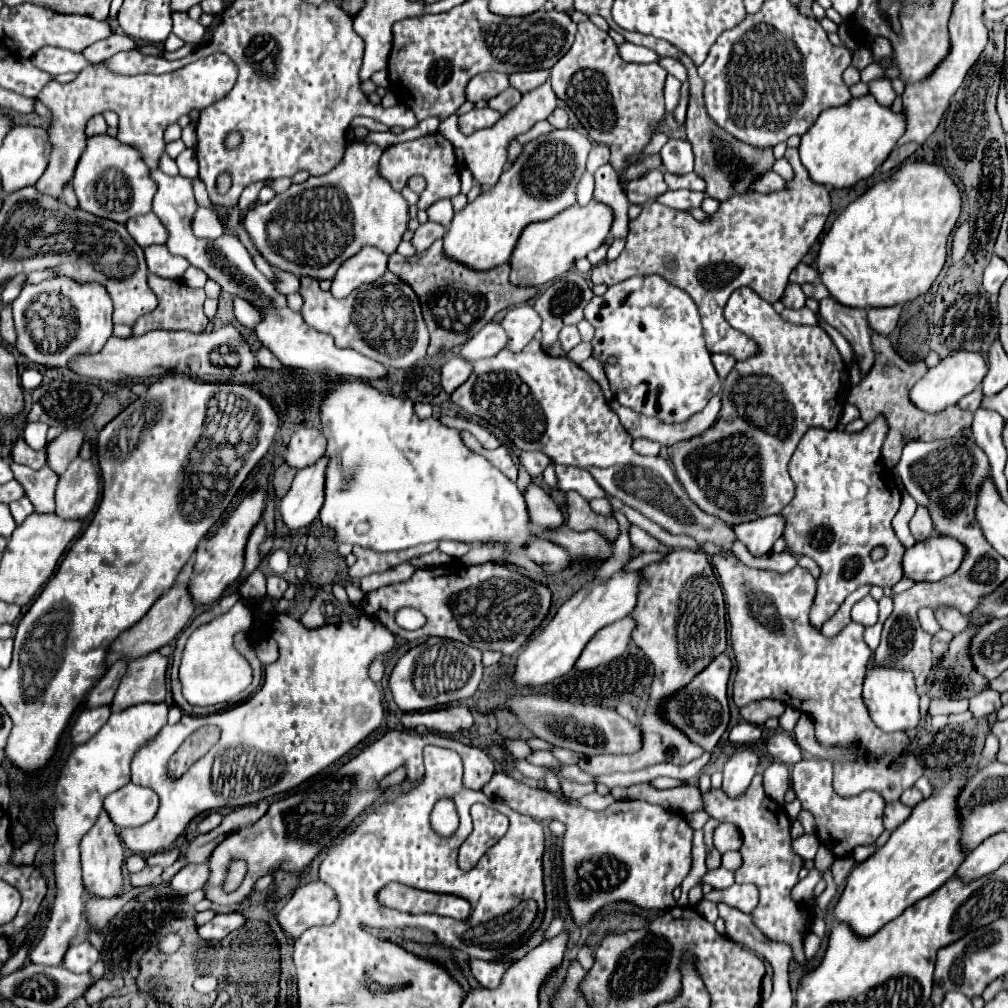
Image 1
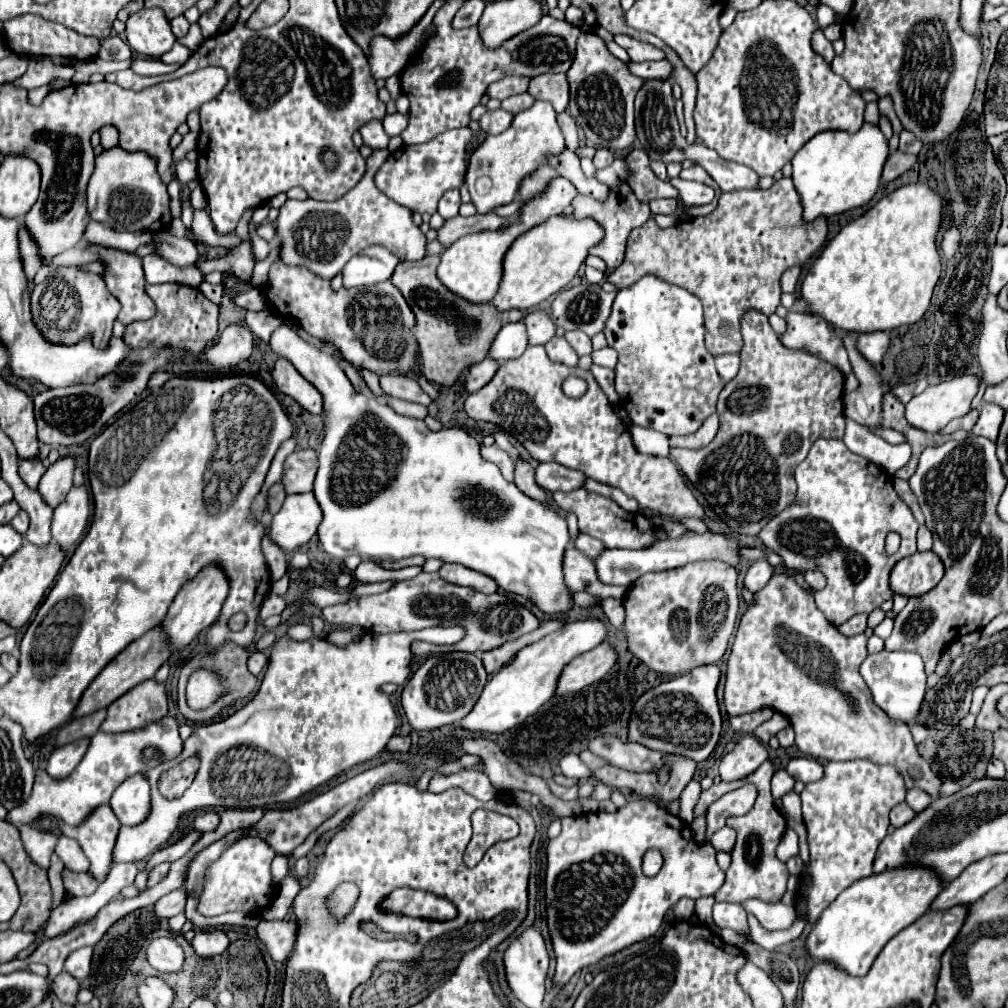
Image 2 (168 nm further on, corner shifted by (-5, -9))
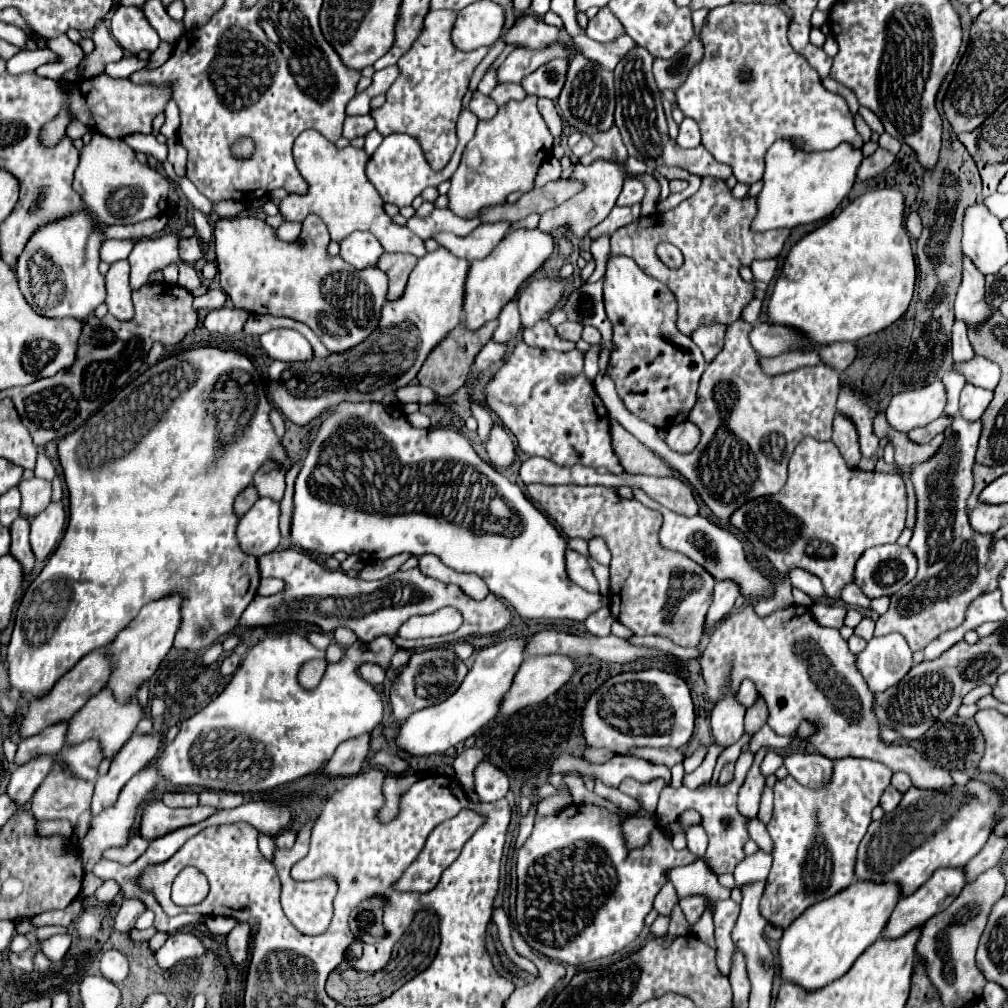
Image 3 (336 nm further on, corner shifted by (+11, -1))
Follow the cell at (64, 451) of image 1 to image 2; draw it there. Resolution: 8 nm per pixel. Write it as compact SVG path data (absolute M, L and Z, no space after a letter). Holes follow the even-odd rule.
M70 455L60 457L56 463L52 463L46 473L42 475L42 481L38 485L42 497L48 501L50 507L56 507L64 501L66 493L72 487L72 477L74 477L74 467L76 459Z

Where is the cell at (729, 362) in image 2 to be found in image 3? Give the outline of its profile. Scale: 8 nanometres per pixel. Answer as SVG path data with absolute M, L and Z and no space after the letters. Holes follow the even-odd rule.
M698 325L690 337L700 347L704 359L710 363L722 351L724 333L726 325Z

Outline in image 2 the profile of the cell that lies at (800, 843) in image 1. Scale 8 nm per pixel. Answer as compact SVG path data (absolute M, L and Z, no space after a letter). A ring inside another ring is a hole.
M786 829L784 837L780 839L780 845L776 849L776 855L780 861L788 861L790 857L796 857L798 851L798 835L794 833L794 829Z

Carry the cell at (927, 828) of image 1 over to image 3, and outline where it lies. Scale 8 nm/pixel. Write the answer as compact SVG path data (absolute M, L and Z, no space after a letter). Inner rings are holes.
M856 881L828 901L808 907L782 935L778 947L780 979L794 983L804 991L818 991L840 979L854 961L880 937L884 925L900 899L900 889L894 883Z

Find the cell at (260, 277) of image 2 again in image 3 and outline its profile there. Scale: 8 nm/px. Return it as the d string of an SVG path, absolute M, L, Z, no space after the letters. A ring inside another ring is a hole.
M286 221L284 225L280 225L280 227L276 229L276 233L278 233L278 237L280 237L280 239L284 239L284 241L292 241L292 239L298 239L300 229L302 229L302 223Z

